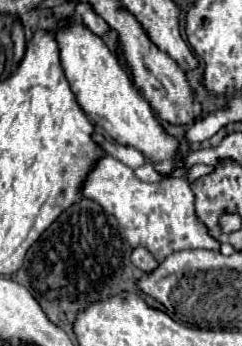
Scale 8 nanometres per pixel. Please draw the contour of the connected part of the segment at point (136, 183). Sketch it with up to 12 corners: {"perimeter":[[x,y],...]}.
{"perimeter":[[104,154],[82,196],[158,262],[220,248],[186,178],[142,182]]}

